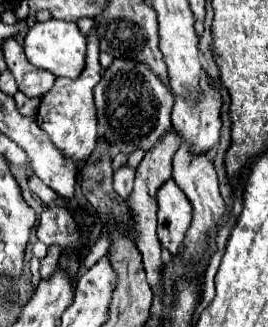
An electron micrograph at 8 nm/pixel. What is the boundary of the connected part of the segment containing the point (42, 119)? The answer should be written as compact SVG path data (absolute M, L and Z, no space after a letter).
M91 30L87 40L87 66L77 80L59 78L57 84L41 98L41 106L37 112L37 126L47 132L53 146L65 156L73 158L77 164L83 164L91 158L97 146L97 116L93 104L93 86L101 78L101 64L99 64L99 44L95 30Z

